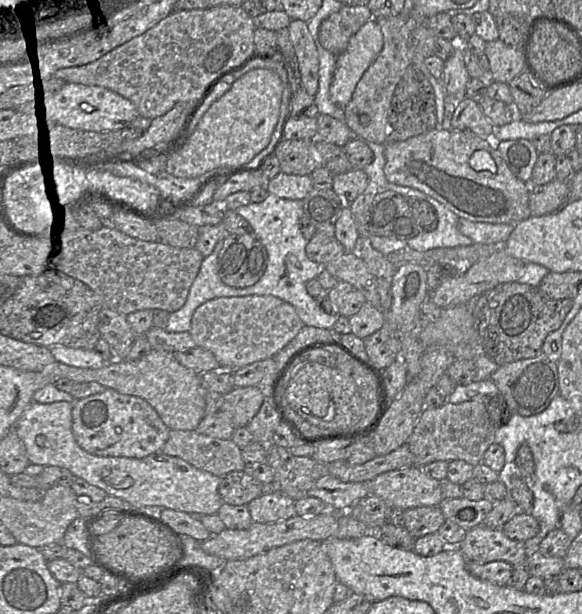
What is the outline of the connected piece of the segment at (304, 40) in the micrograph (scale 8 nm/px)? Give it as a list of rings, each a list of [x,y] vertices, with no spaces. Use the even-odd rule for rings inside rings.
[[[291,20],[287,30],[295,51],[301,86],[311,97],[314,97],[318,89],[319,60],[314,40],[307,28],[307,22]]]

